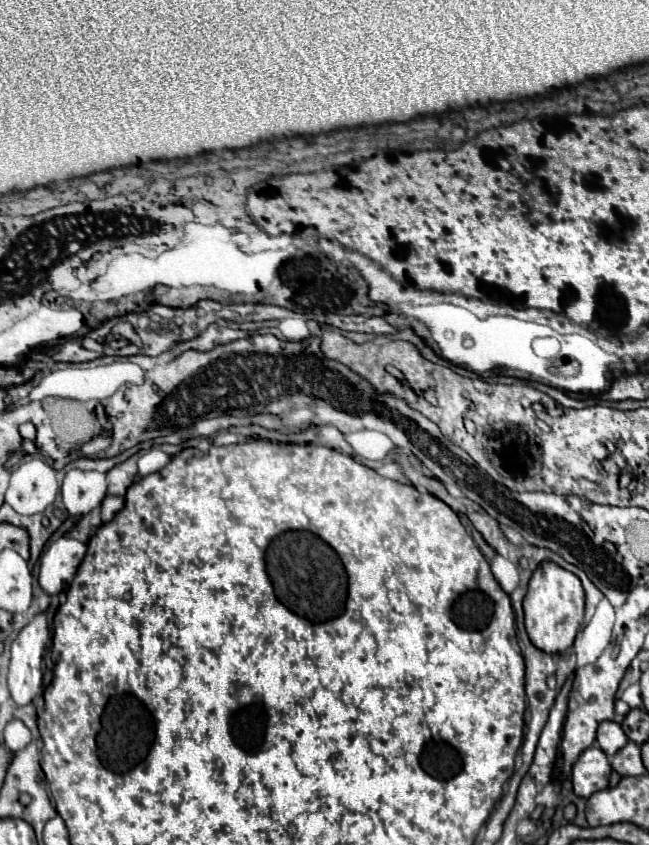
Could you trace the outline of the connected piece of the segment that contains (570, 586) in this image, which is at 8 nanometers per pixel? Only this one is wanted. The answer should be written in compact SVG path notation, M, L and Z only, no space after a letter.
M540 563L528 583L524 597L524 623L530 641L546 653L564 653L572 647L574 637L584 621L584 589L580 579L556 563Z

